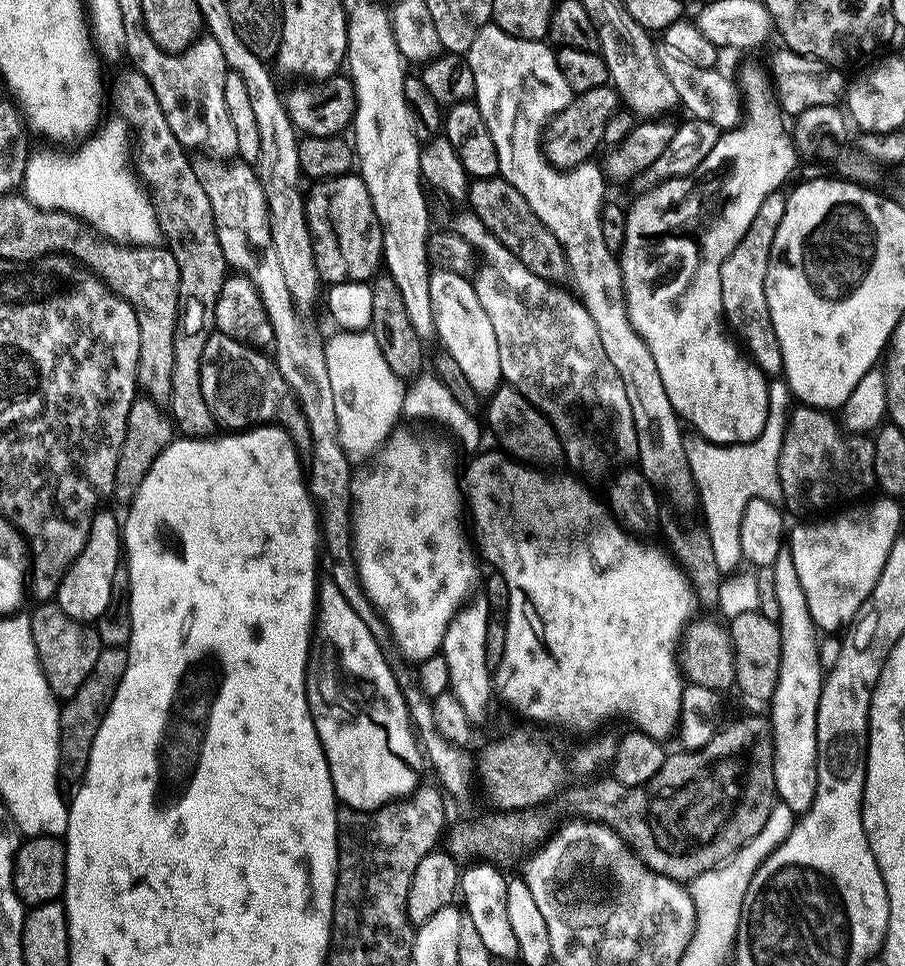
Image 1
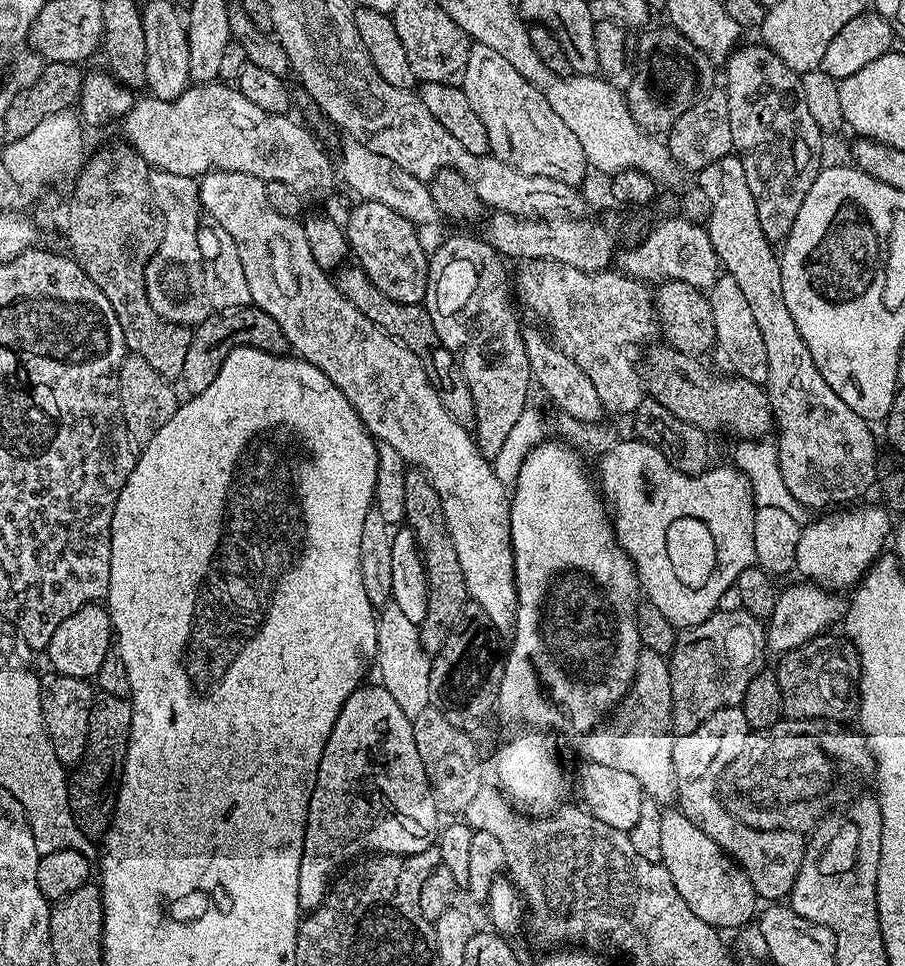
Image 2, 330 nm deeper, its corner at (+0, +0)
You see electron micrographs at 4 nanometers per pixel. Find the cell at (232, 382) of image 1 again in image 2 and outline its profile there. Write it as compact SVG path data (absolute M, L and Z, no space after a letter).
M255 306L246 308L225 308L213 311L201 324L195 325L190 342L190 350L186 350L186 362L182 362L180 380L195 394L206 390L214 378L218 378L218 370L222 370L222 362L235 348L261 348L263 352L283 353L286 341L278 322L266 314L266 310Z

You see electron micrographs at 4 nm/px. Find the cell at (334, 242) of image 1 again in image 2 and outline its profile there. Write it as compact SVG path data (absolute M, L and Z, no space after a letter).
M360 200L352 208L346 223L346 235L355 263L394 302L423 304L426 294L429 253L420 241L417 225L411 224L402 214L382 206L382 202Z

